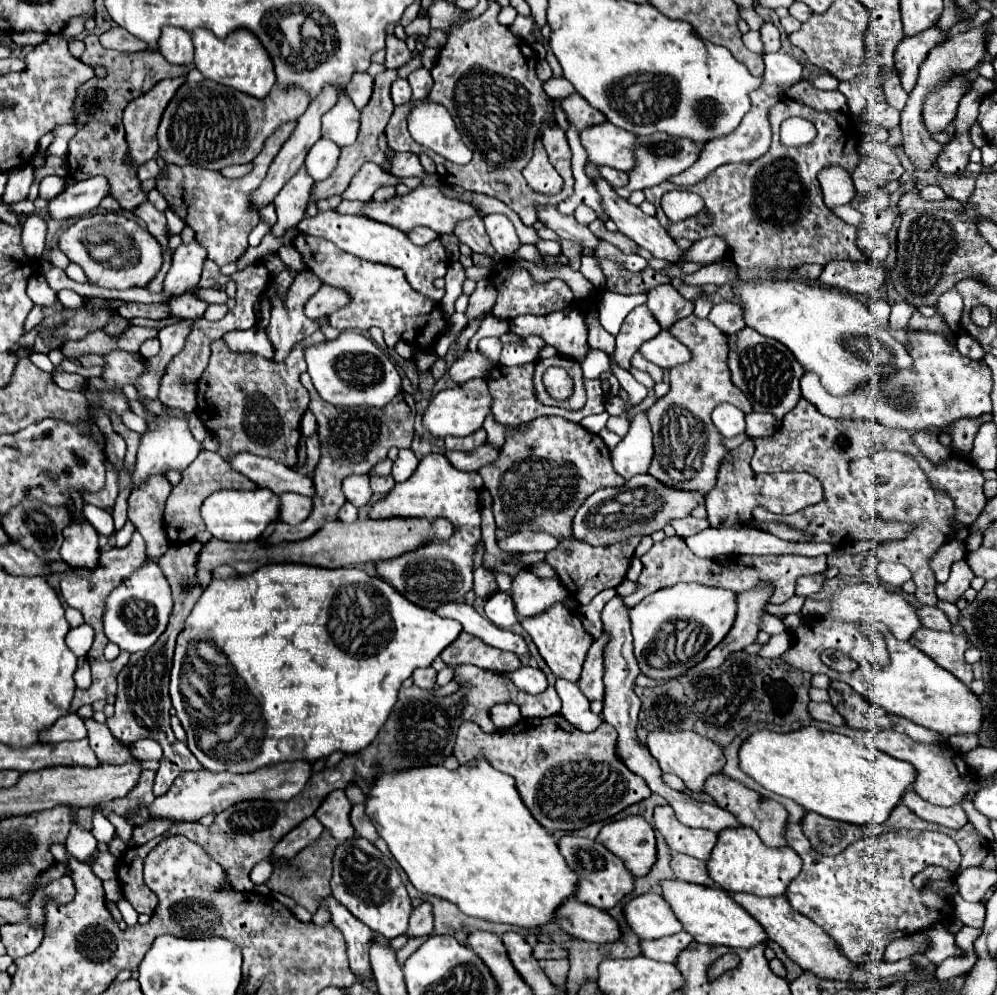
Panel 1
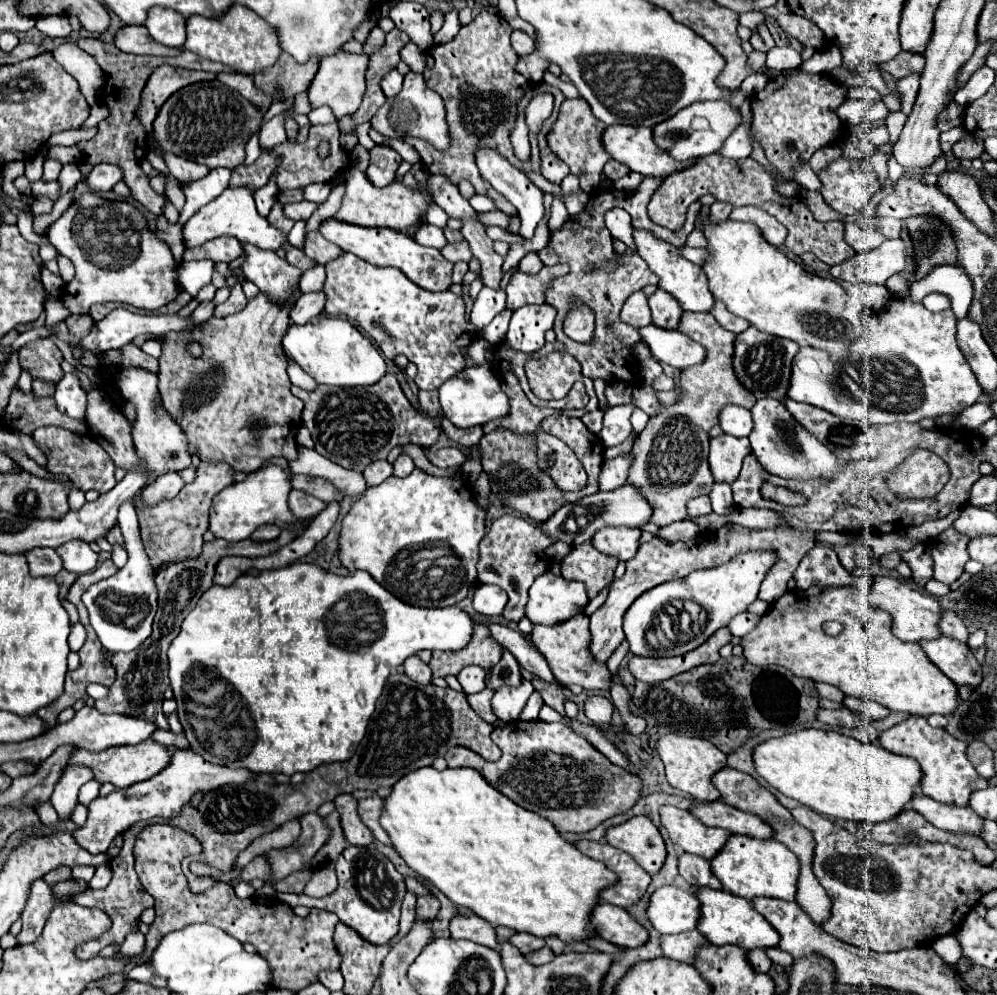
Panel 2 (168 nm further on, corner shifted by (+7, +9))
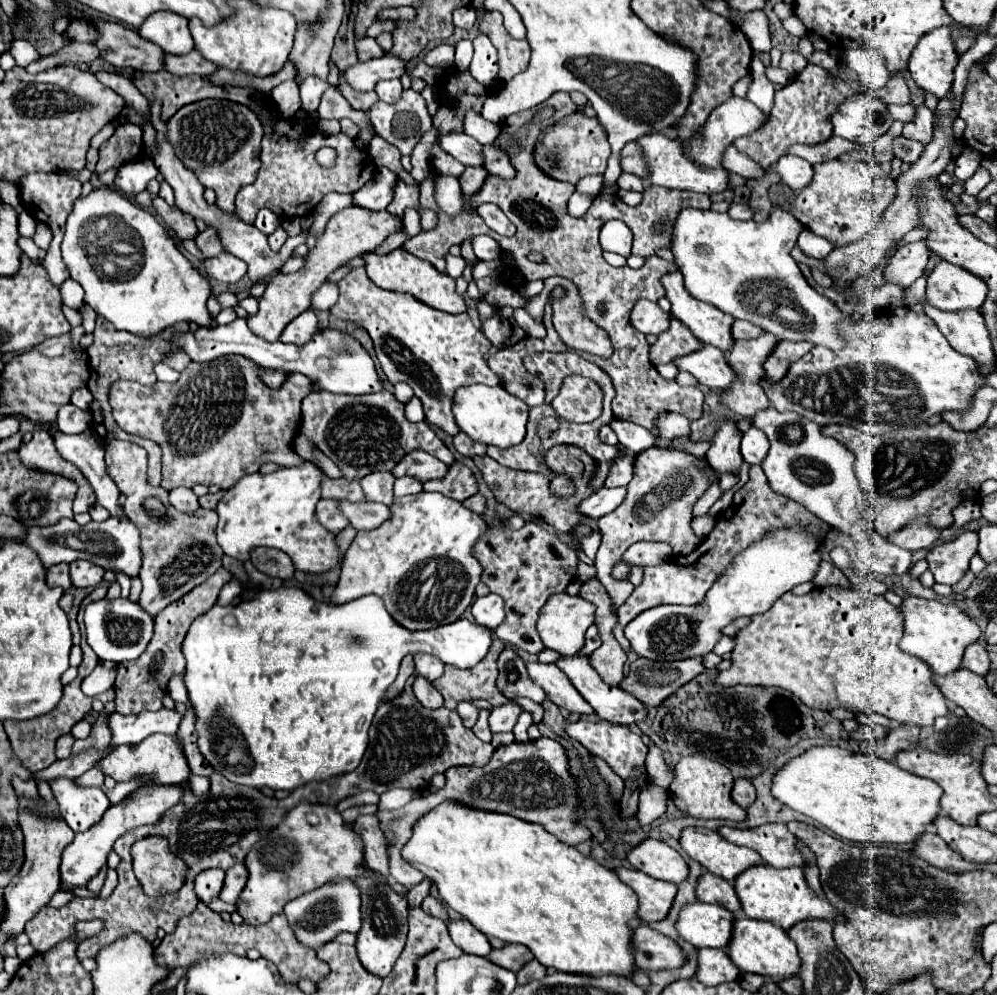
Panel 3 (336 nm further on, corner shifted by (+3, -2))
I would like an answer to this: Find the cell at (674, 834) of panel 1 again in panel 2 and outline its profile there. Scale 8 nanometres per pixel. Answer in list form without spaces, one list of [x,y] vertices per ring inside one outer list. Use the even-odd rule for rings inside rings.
[[[669,804],[661,806],[659,814],[661,824],[667,828],[669,838],[675,846],[707,860],[711,860],[731,836],[731,832],[725,832],[721,828],[705,828],[705,824],[701,824],[691,812]]]

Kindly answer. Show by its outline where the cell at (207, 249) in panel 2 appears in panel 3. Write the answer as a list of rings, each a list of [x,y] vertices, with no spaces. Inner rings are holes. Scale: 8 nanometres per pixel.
[[[223,253],[223,255],[217,255],[217,257],[211,257],[211,259],[205,259],[205,271],[209,277],[217,279],[217,281],[223,281],[223,283],[237,283],[247,271],[245,271],[245,261],[237,259],[235,255],[229,255],[229,253]]]

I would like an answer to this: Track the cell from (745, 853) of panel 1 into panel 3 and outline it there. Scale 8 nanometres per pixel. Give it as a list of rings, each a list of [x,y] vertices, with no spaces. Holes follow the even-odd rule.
[[[771,865],[751,867],[749,871],[743,871],[735,879],[735,889],[743,905],[743,915],[747,919],[769,921],[785,931],[805,919],[825,919],[835,923],[839,917],[839,913],[831,907],[827,899],[813,893],[809,883],[805,881],[803,869],[799,867],[791,867],[791,869],[775,869]]]

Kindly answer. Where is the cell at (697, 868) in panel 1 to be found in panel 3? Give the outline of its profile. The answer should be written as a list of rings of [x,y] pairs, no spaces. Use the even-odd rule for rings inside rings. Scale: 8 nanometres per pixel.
[[[705,873],[701,879],[699,879],[699,885],[697,885],[697,899],[699,901],[705,901],[705,903],[717,903],[717,905],[723,905],[725,909],[737,913],[741,911],[741,901],[735,893],[735,887],[733,883],[721,879],[721,877],[715,877],[713,873]]]

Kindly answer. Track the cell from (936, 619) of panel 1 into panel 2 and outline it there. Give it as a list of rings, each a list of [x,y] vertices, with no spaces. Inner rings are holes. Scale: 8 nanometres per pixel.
[[[945,610],[945,616],[941,616],[941,634],[953,636],[961,642],[967,642],[967,636],[969,636],[963,620],[957,618],[957,614],[953,610]]]

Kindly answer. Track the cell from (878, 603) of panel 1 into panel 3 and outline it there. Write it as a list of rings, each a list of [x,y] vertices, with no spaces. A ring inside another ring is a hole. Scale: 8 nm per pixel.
[[[909,597],[903,603],[901,611],[903,611],[903,617],[905,617],[905,635],[899,643],[899,647],[905,653],[915,655],[915,657],[923,659],[925,663],[929,663],[929,667],[937,675],[949,675],[949,673],[961,669],[965,649],[971,643],[979,641],[979,637],[981,637],[981,629],[975,625],[975,621],[969,619],[965,615],[965,611],[961,611],[953,603]]]

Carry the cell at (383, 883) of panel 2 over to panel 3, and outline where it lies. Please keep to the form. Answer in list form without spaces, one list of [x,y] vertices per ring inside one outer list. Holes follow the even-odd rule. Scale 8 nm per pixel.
[[[369,871],[367,877],[357,877],[355,883],[361,889],[361,913],[363,913],[363,927],[357,933],[357,953],[361,965],[377,975],[385,977],[393,969],[393,963],[401,955],[405,947],[405,935],[407,935],[407,899],[397,895],[383,875],[377,875],[375,871]]]

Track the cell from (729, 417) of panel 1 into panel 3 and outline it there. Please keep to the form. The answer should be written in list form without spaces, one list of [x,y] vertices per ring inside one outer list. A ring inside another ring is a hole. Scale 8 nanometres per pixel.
[[[751,427],[741,441],[741,455],[749,465],[761,465],[765,459],[765,453],[769,451],[769,441],[765,439],[765,433],[757,427]]]

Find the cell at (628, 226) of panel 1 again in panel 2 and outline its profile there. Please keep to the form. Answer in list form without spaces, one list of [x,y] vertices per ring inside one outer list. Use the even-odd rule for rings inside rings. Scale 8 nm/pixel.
[[[633,230],[633,238],[635,238],[635,246],[639,256],[647,262],[647,266],[659,276],[659,288],[667,290],[669,294],[673,294],[683,310],[689,312],[709,312],[715,304],[713,294],[709,292],[709,282],[707,276],[703,272],[703,268],[699,264],[693,264],[689,260],[685,260],[679,252],[677,246],[653,236],[649,230]]]

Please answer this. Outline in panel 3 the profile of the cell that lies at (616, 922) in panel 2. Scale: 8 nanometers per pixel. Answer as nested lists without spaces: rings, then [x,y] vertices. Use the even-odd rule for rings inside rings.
[[[639,925],[633,935],[637,965],[645,971],[677,969],[683,967],[687,957],[685,951],[669,937],[657,933],[647,925]]]

